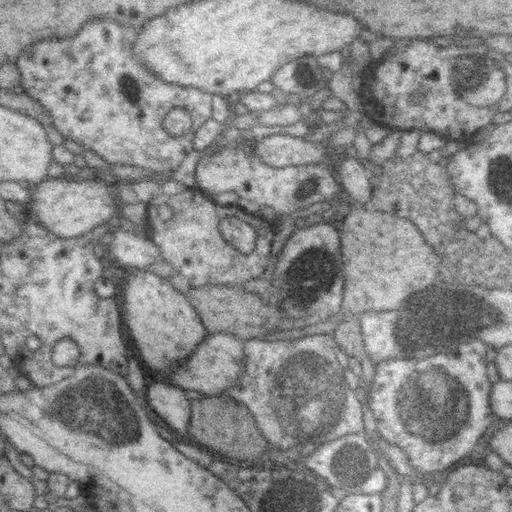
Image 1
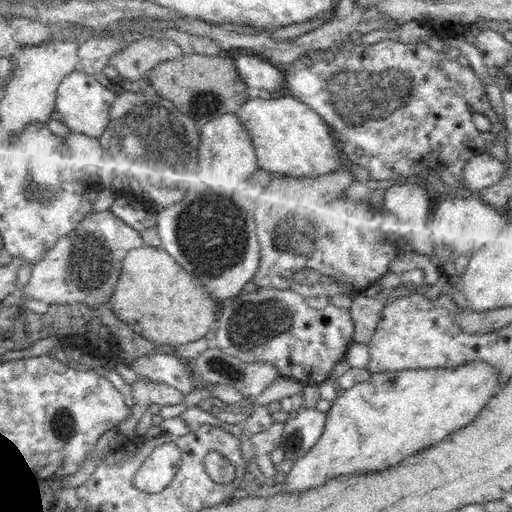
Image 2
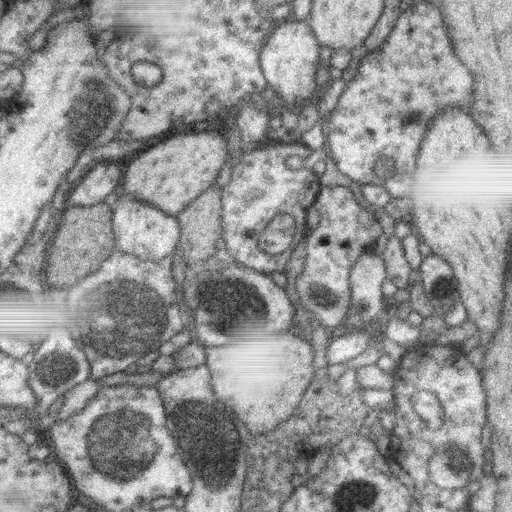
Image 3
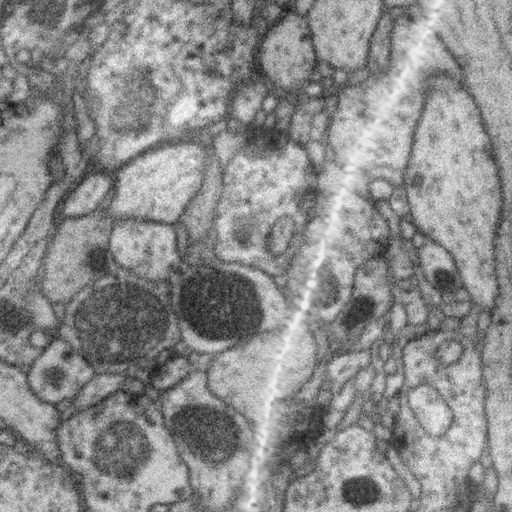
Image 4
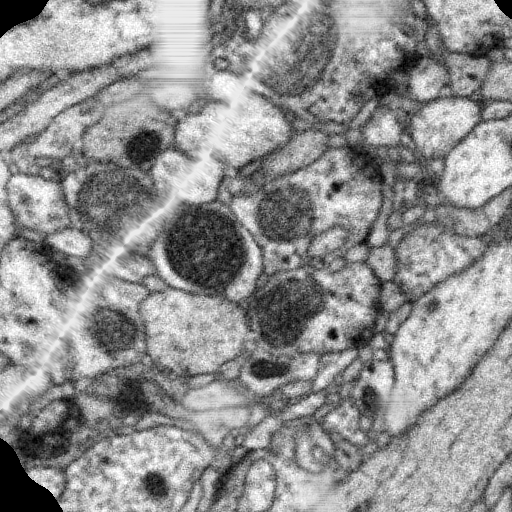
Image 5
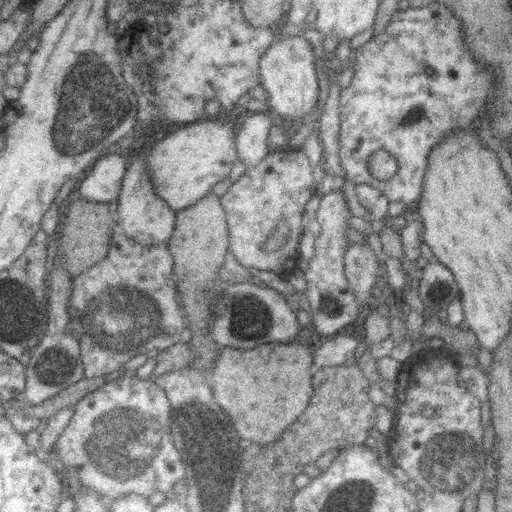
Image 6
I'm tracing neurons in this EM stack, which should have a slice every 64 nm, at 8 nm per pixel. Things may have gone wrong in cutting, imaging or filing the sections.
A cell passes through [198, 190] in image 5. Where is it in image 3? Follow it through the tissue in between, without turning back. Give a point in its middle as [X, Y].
[144, 231]

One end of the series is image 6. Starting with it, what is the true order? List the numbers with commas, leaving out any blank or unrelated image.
6, 1, 3, 4, 2, 5

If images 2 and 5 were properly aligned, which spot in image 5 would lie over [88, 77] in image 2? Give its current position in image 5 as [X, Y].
[28, 172]

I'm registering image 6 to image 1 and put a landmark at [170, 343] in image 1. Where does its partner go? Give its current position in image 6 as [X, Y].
[162, 177]

